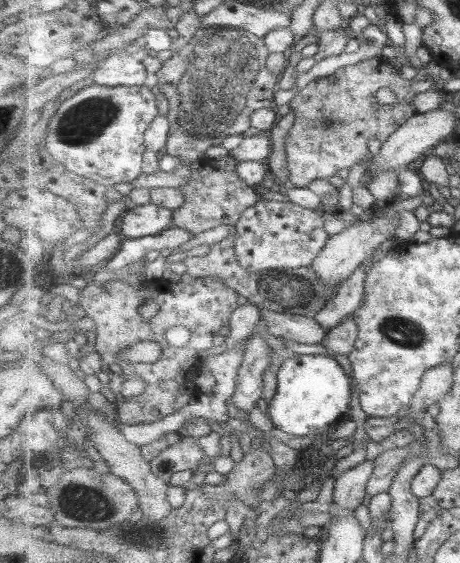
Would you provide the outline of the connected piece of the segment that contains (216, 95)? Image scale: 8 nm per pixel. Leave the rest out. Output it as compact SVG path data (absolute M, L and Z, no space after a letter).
M201 27L191 41L177 50L165 65L168 72L158 76L157 90L163 92L168 100L167 119L171 129L165 154L180 157L188 165L203 158L204 152L212 146L222 146L228 136L242 134L251 126L251 116L261 108L276 110L276 92L280 92L281 75L268 68L269 48L265 39L250 31L234 27Z

